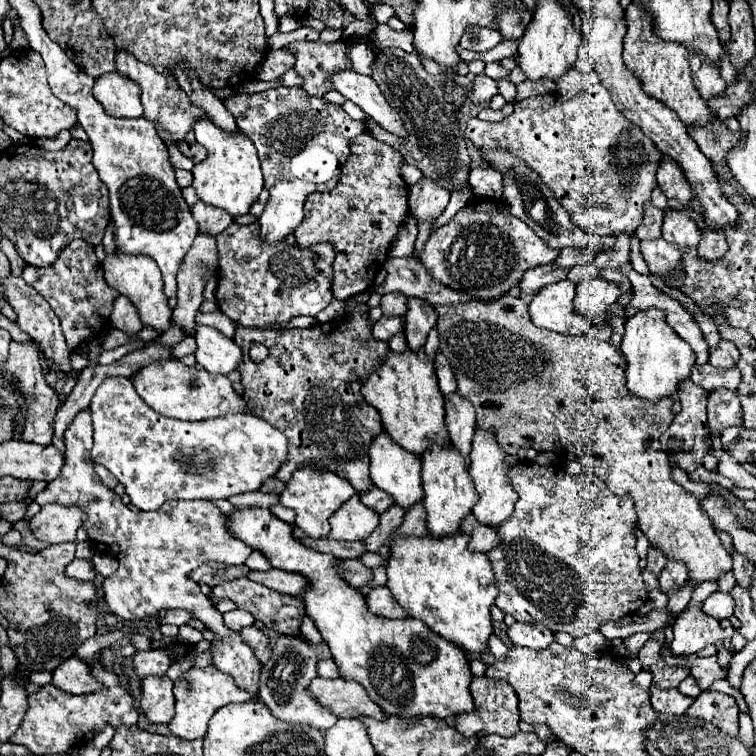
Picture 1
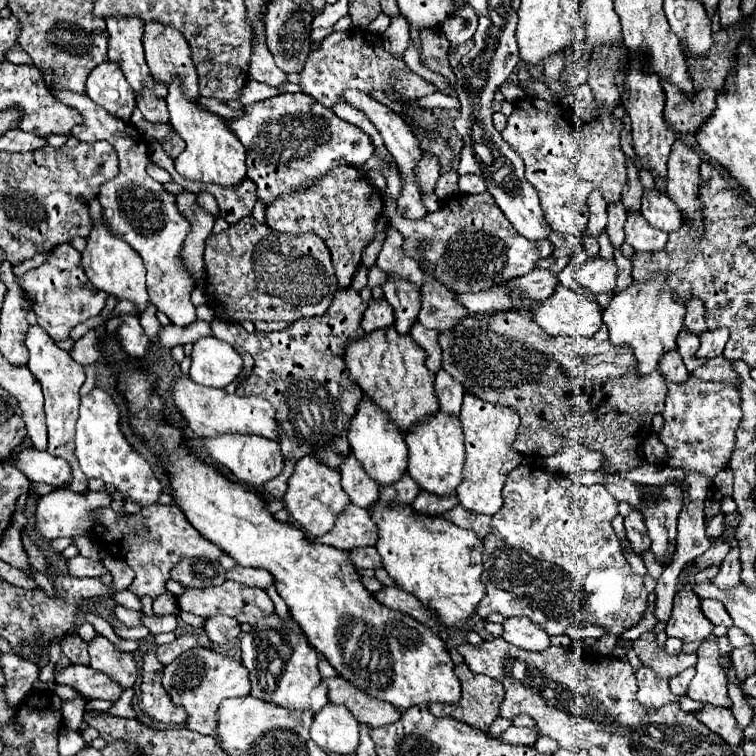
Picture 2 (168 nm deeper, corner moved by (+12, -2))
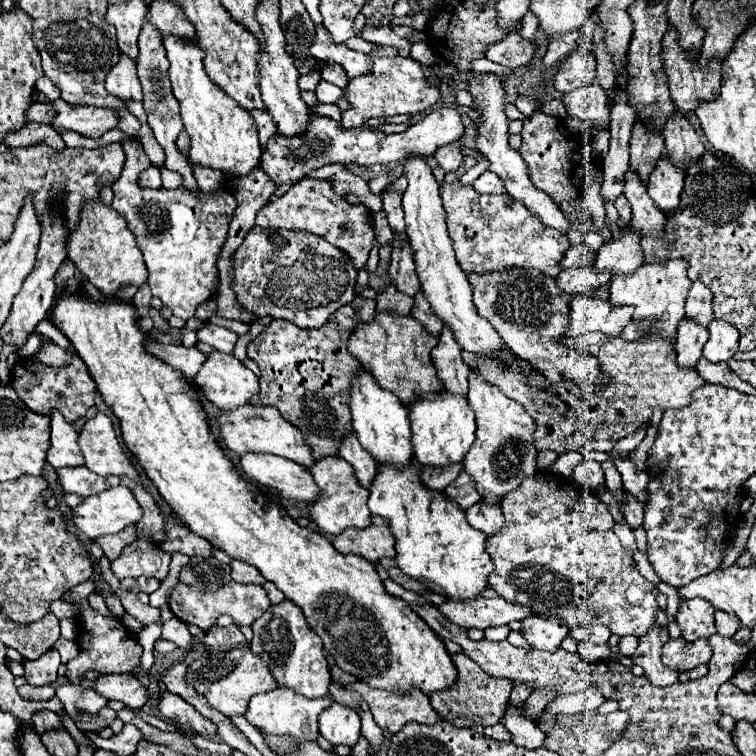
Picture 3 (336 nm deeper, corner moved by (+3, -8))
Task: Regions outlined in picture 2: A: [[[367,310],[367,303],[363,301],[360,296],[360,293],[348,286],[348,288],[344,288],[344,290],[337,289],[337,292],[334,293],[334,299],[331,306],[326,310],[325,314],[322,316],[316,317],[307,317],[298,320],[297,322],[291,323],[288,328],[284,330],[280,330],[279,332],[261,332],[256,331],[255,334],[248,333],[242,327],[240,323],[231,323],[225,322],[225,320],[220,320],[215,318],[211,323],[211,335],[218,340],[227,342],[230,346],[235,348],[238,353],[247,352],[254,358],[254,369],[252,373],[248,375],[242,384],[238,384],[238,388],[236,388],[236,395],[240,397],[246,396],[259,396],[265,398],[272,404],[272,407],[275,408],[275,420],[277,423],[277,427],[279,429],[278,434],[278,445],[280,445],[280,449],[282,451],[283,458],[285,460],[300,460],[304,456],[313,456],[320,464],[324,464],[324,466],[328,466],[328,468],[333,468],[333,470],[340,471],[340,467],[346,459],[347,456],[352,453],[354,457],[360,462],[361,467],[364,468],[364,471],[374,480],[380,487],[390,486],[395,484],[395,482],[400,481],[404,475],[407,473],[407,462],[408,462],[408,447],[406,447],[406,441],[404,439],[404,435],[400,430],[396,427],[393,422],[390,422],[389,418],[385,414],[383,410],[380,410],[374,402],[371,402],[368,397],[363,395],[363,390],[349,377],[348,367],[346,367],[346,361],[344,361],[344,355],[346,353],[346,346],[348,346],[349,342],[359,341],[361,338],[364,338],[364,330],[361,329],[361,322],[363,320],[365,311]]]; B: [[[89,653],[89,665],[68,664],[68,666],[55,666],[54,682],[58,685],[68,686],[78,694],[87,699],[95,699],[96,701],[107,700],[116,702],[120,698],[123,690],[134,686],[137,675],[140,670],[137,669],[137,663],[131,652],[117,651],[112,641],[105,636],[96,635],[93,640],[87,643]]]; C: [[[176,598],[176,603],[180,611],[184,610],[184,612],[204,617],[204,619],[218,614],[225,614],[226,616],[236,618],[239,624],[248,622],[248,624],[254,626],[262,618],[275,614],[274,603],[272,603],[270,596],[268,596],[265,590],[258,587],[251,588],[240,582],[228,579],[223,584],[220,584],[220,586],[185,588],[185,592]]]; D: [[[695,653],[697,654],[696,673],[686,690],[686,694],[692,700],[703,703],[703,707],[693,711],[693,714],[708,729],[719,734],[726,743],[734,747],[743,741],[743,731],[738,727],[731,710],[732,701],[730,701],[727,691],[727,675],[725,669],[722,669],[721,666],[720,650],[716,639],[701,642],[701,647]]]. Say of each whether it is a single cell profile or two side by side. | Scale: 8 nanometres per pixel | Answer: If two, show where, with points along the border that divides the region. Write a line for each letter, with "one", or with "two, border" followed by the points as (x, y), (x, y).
A: two, border (363, 395), (357, 405), (357, 410), (349, 421), (347, 440), (351, 452)
B: two, border (89, 664), (94, 669), (105, 673), (123, 689)
C: one
D: two, border (703, 705), (723, 705), (730, 708)

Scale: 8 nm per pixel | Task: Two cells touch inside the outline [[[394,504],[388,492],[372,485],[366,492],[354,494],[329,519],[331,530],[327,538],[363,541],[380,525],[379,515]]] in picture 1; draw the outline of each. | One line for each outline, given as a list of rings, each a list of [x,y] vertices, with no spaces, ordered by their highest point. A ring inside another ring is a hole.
[[[374,485],[366,492],[359,492],[358,497],[360,497],[360,501],[364,505],[376,510],[376,513],[379,515],[382,515],[382,512],[385,512],[394,504],[394,500],[392,496],[388,495],[388,492],[384,492],[384,490]]]
[[[358,493],[344,502],[329,519],[331,530],[327,538],[344,541],[363,541],[380,525],[379,514],[360,501]]]

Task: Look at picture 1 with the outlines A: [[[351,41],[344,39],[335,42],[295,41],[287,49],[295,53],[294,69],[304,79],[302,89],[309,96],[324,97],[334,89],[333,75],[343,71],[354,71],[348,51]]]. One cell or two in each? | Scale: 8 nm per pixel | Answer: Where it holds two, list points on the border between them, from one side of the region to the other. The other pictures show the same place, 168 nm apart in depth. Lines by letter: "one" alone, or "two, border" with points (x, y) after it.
A: one

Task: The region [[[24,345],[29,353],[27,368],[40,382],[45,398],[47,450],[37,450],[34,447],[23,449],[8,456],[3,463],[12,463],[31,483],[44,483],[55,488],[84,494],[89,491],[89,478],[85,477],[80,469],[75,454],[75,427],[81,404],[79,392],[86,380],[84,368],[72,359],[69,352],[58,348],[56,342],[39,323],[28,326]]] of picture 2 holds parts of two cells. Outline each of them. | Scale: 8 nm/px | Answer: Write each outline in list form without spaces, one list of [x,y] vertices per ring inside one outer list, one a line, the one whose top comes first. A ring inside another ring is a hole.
[[[39,323],[28,326],[24,345],[28,348],[29,362],[27,368],[40,382],[43,397],[45,398],[44,410],[47,427],[47,452],[52,456],[60,457],[66,462],[71,470],[71,478],[67,484],[59,489],[68,489],[71,492],[84,494],[89,491],[89,478],[85,477],[80,469],[79,461],[75,454],[75,427],[79,417],[81,404],[80,389],[86,375],[84,368],[72,359],[69,352],[56,346],[52,337],[40,326]]]
[[[34,447],[13,453],[3,463],[12,463],[31,483],[44,483],[59,488],[71,478],[66,460]]]

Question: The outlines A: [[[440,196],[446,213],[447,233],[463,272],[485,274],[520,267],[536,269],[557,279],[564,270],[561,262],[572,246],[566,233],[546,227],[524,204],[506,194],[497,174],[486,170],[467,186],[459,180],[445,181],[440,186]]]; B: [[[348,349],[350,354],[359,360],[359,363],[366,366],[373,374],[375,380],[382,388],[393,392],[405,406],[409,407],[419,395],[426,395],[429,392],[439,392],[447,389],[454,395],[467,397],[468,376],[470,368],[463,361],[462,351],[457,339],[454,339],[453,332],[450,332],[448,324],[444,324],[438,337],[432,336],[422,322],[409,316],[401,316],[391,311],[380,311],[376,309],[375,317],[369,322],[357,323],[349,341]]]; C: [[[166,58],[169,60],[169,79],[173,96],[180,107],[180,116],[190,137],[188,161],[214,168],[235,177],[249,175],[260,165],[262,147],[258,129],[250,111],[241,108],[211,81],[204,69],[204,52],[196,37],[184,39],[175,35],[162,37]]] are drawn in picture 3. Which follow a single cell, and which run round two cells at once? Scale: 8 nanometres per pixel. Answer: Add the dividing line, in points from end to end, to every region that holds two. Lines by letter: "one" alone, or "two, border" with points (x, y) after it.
A: two, border (472, 185), (479, 193), (505, 193)
B: two, border (438, 337), (436, 344), (430, 351), (430, 360), (435, 368), (436, 376), (444, 388)
C: one

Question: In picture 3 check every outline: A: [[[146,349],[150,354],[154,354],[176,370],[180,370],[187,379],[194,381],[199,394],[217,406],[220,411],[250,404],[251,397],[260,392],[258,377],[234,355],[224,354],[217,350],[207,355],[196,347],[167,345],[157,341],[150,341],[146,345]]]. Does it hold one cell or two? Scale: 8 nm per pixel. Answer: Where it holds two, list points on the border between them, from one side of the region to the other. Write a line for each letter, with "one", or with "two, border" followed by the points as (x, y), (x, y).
A: two, border (208, 355), (194, 376), (194, 380)

